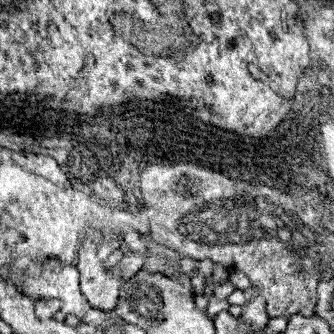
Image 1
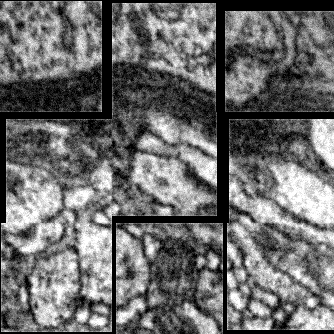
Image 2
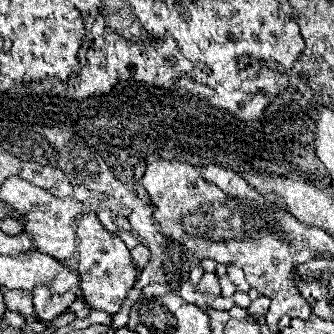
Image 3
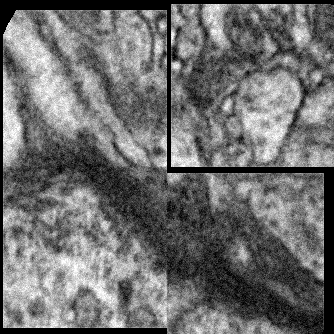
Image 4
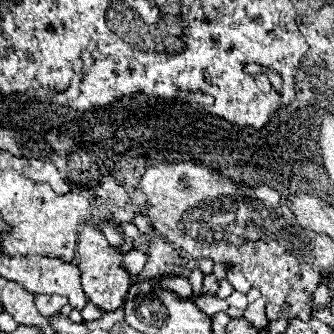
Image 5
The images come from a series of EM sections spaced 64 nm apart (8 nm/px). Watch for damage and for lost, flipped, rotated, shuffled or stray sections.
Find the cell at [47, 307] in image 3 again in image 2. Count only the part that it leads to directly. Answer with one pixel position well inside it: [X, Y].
[54, 285]

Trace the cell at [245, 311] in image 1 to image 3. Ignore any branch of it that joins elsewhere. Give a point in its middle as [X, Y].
[260, 307]

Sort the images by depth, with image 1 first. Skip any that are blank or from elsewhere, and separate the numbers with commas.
1, 5, 3, 4, 2

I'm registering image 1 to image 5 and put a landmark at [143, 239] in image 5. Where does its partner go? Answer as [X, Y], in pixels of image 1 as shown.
[141, 240]

